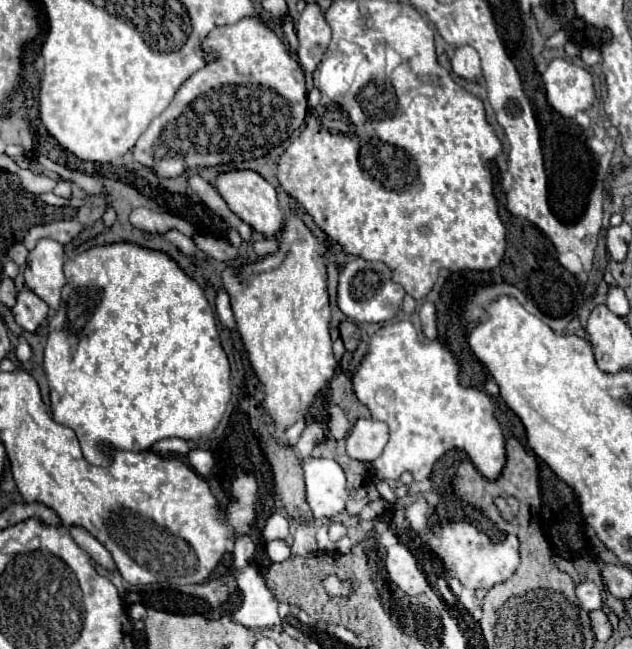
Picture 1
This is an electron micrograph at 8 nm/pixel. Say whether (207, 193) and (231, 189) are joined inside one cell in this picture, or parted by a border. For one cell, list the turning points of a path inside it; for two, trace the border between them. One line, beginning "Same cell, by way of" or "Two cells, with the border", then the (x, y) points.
Two cells, with the border (216, 188), (220, 196), (224, 198), (228, 208), (242, 218), (244, 222), (247, 222), (253, 229)

